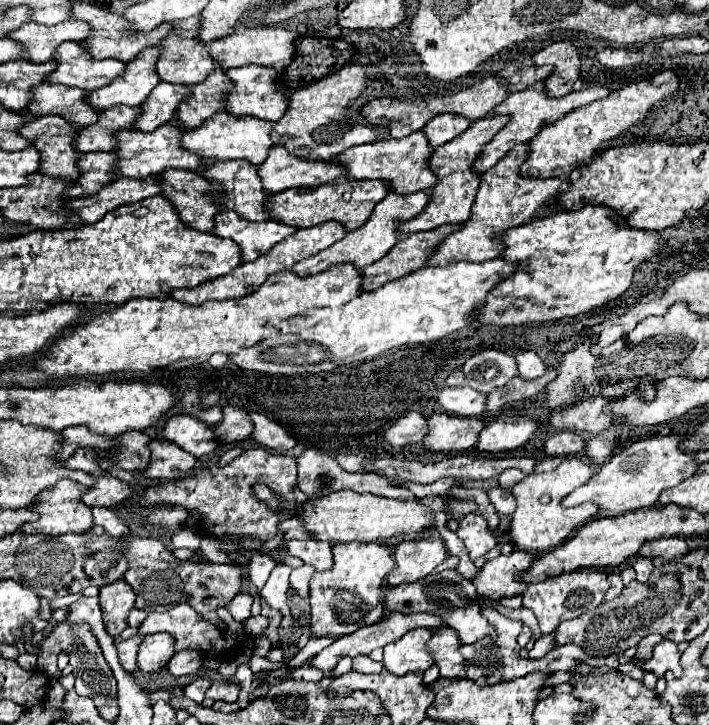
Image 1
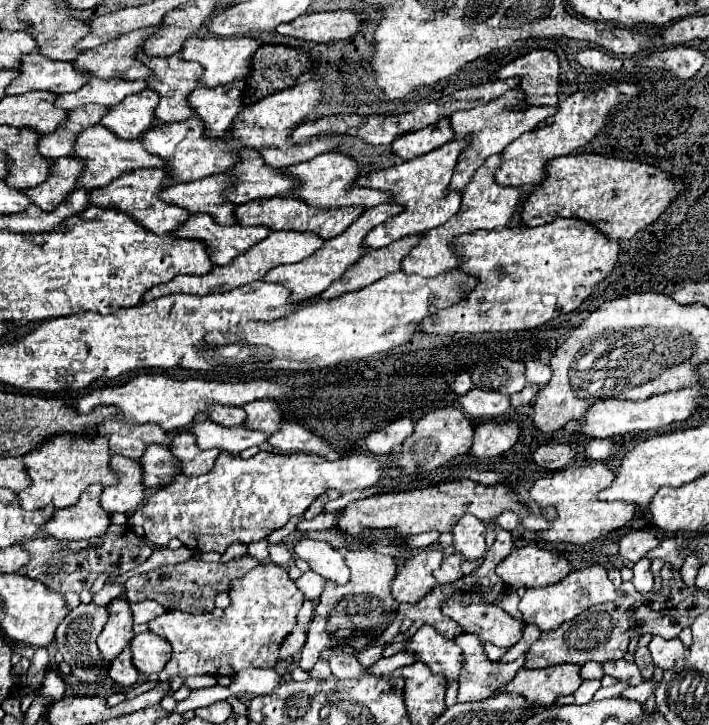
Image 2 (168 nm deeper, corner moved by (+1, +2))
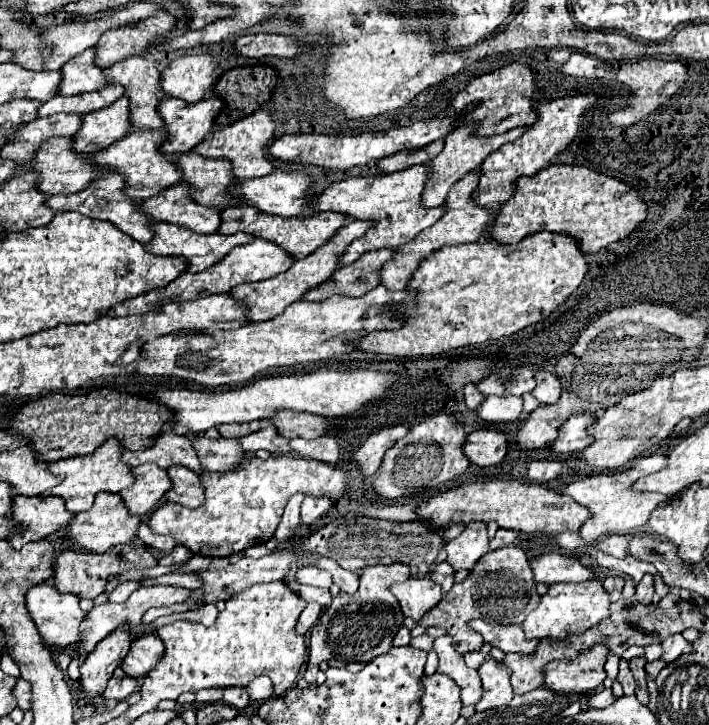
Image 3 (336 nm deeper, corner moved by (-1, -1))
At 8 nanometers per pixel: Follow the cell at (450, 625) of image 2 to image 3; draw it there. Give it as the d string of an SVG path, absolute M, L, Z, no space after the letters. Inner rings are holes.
M503 547L489 551L485 557L477 561L473 567L473 575L465 581L455 583L453 589L435 605L435 609L427 611L419 621L421 627L441 627L453 637L455 649L462 655L467 651L477 651L483 645L483 637L476 631L467 629L467 621L485 619L489 623L521 623L527 613L531 613L539 605L539 593L535 591L533 573L529 567L529 559L521 547Z

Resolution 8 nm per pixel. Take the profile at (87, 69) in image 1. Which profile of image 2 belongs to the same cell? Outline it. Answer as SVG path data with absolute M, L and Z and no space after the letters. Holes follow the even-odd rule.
M31 52L19 60L19 76L7 86L5 96L17 96L31 90L47 90L55 94L75 92L89 78L89 74L77 74L71 62L53 62L39 52Z

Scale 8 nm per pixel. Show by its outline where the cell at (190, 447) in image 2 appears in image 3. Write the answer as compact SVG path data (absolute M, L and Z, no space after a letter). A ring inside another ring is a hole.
M199 435L193 439L193 449L203 471L227 471L243 461L243 451L235 439L207 439Z

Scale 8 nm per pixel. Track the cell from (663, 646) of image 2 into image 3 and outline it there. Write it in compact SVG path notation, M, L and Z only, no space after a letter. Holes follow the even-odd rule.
M671 635L671 637L667 637L667 639L661 643L661 647L663 647L661 661L665 661L665 663L671 663L671 661L679 659L681 655L691 653L691 649L693 649L693 645L691 645L689 641L685 641L683 635Z

